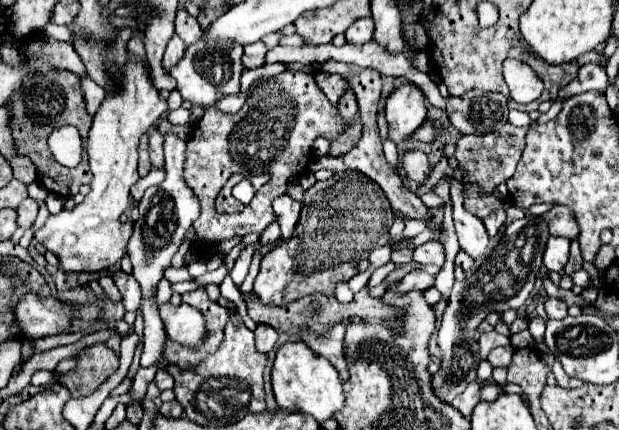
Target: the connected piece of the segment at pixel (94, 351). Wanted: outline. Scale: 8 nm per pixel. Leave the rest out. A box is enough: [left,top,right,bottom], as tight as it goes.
[61,343,119,397]

